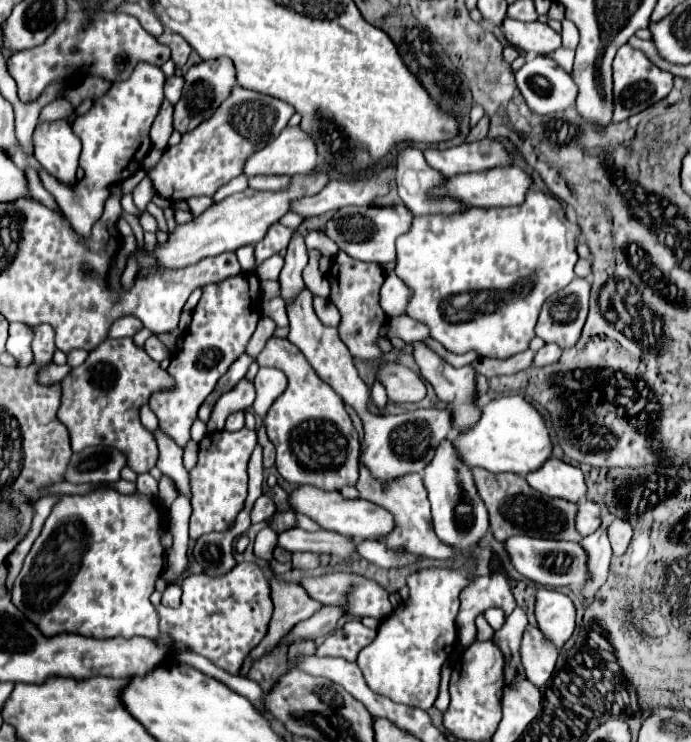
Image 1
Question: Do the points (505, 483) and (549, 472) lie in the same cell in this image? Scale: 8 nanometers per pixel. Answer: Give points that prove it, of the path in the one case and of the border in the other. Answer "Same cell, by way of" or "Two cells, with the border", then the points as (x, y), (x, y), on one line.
Two cells, with the border (525, 477), (527, 484), (531, 488), (545, 496), (562, 498), (578, 503)

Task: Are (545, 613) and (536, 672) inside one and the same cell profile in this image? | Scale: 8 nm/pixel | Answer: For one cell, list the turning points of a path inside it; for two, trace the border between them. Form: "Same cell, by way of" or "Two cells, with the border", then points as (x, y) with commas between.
Two cells, with the border (538, 628), (538, 631), (541, 631), (542, 637), (546, 639), (546, 641), (550, 643), (556, 651), (559, 651)

